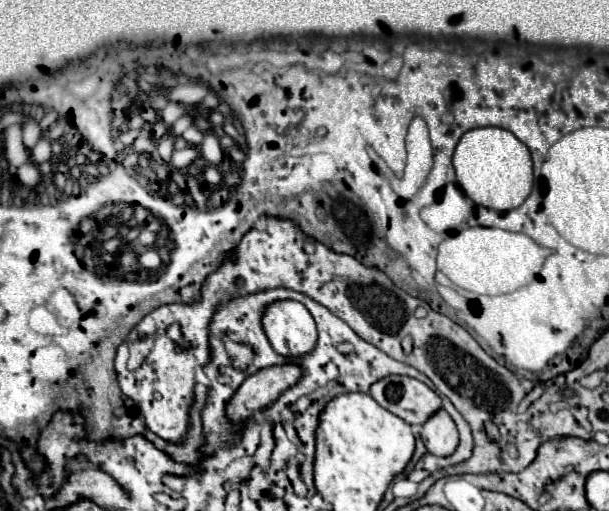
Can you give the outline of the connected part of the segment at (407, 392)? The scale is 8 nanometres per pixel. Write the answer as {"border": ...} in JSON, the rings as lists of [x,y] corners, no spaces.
{"border":[[[385,376],[371,386],[369,394],[385,410],[413,426],[423,424],[437,408],[441,408],[441,398],[429,386],[409,376]]]}

